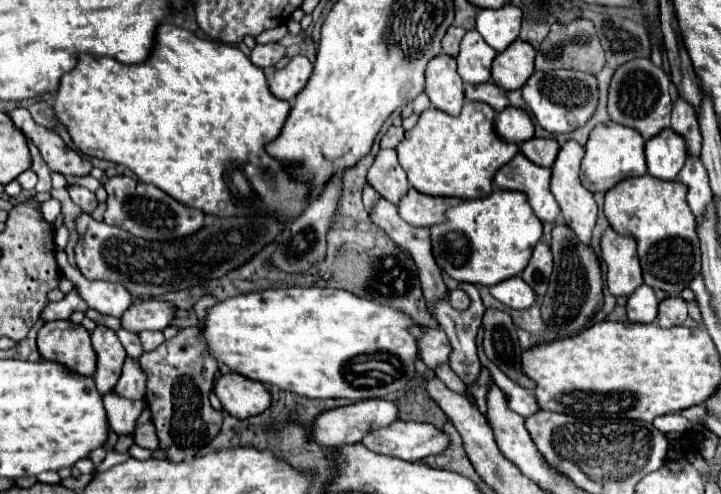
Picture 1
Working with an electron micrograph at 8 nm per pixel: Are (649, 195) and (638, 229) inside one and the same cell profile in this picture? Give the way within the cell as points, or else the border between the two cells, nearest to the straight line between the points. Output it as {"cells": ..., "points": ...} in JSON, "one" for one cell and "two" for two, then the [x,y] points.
{"cells":"one","points":[[648,213]]}

